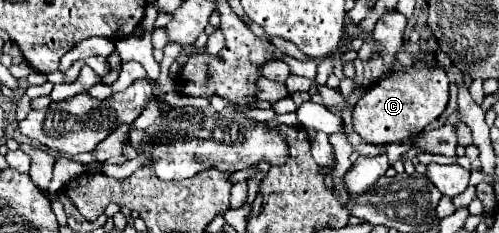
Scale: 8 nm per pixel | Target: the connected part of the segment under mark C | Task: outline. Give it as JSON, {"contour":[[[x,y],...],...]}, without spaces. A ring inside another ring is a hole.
{"contour":[[[415,62],[413,68],[403,72],[391,72],[383,76],[373,88],[365,90],[353,110],[353,126],[357,132],[373,144],[403,142],[423,132],[427,124],[437,120],[449,102],[449,80],[443,68]]]}

